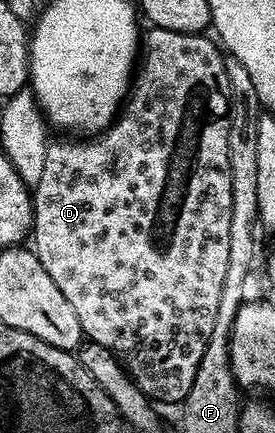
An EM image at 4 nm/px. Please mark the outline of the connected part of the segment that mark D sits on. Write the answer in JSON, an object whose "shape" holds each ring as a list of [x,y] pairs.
{"shape":[[[150,27],[150,28],[149,28],[149,29],[148,29],[148,31],[149,31],[149,33],[147,33],[147,34],[146,34],[146,36],[145,36],[145,33],[144,33],[144,35],[142,35],[142,36],[141,36],[141,37],[140,37],[140,40],[139,40],[139,67],[138,67],[138,68],[137,68],[137,69],[136,69],[136,72],[135,72],[135,75],[134,75],[134,77],[133,77],[133,79],[132,79],[132,81],[131,81],[131,87],[130,87],[130,90],[129,90],[129,94],[128,94],[128,97],[127,97],[127,99],[126,99],[126,100],[125,100],[125,101],[124,101],[124,103],[122,103],[122,105],[121,105],[121,107],[120,107],[120,109],[119,109],[119,111],[118,111],[118,113],[117,113],[117,119],[116,119],[116,120],[114,120],[114,121],[113,121],[113,123],[112,123],[112,124],[110,124],[110,125],[109,125],[109,127],[108,127],[108,128],[106,128],[106,129],[105,129],[105,131],[104,131],[104,132],[99,132],[99,133],[96,133],[96,134],[93,134],[93,135],[90,135],[90,136],[89,136],[89,137],[88,137],[88,138],[69,138],[69,139],[73,139],[73,140],[57,140],[57,139],[54,139],[54,140],[53,140],[53,141],[52,141],[52,143],[50,143],[50,145],[49,145],[49,149],[48,149],[48,150],[47,150],[47,159],[46,159],[46,160],[45,160],[45,162],[44,162],[44,165],[43,165],[43,175],[41,175],[41,177],[40,177],[40,178],[39,178],[39,182],[38,182],[38,183],[37,183],[37,184],[34,184],[34,185],[32,185],[32,188],[31,188],[31,195],[32,195],[32,198],[33,198],[33,230],[32,230],[32,233],[31,233],[31,241],[32,241],[32,240],[33,240],[33,244],[32,244],[32,243],[31,243],[31,250],[32,250],[32,251],[33,251],[33,252],[34,252],[34,254],[35,254],[35,255],[37,255],[37,257],[38,257],[38,258],[39,258],[39,262],[43,262],[43,270],[47,270],[47,274],[51,274],[51,282],[55,282],[55,286],[59,286],[59,290],[60,290],[60,291],[61,291],[61,293],[63,293],[63,298],[67,298],[67,302],[71,302],[71,307],[73,307],[73,308],[74,308],[74,309],[75,309],[75,318],[79,318],[79,326],[80,326],[80,327],[81,327],[81,330],[82,330],[82,333],[84,333],[84,335],[85,335],[85,336],[86,336],[86,337],[88,337],[88,339],[89,339],[89,340],[90,340],[90,341],[92,341],[92,343],[94,343],[94,344],[98,344],[98,345],[99,345],[99,346],[107,346],[107,350],[111,350],[111,351],[112,351],[112,352],[113,352],[113,355],[114,355],[114,356],[116,356],[116,357],[117,357],[117,359],[118,359],[118,360],[120,360],[120,361],[121,361],[121,363],[122,363],[122,364],[124,364],[124,365],[125,365],[125,370],[126,370],[126,372],[128,372],[128,373],[129,373],[129,375],[130,375],[130,376],[132,376],[132,377],[133,377],[133,381],[135,381],[135,382],[136,382],[136,384],[137,384],[137,385],[138,385],[138,386],[140,386],[140,387],[141,387],[141,391],[142,391],[142,392],[144,392],[144,393],[145,393],[145,395],[146,395],[146,396],[148,396],[148,397],[149,397],[149,399],[150,399],[150,401],[153,401],[153,402],[158,402],[158,401],[157,401],[157,400],[162,400],[162,402],[163,402],[163,403],[165,403],[165,404],[174,404],[174,406],[177,406],[177,405],[180,405],[180,404],[181,404],[181,403],[182,403],[182,402],[183,402],[183,401],[184,401],[184,400],[185,400],[185,399],[186,399],[186,398],[187,398],[187,394],[188,394],[188,393],[189,393],[189,391],[190,391],[190,390],[191,390],[191,382],[195,382],[195,370],[199,370],[199,362],[203,362],[203,350],[207,350],[207,338],[211,338],[211,330],[215,330],[215,313],[217,313],[217,312],[218,312],[218,311],[219,311],[219,298],[220,298],[220,296],[222,296],[222,294],[223,294],[223,278],[227,278],[227,250],[228,250],[228,248],[230,248],[230,246],[231,246],[231,166],[230,166],[230,165],[229,165],[229,163],[228,163],[228,162],[227,162],[227,134],[228,134],[228,133],[229,133],[229,83],[228,83],[228,82],[227,82],[227,74],[226,74],[226,73],[225,73],[225,56],[224,56],[224,55],[223,55],[223,52],[222,52],[222,49],[221,49],[221,48],[220,48],[220,47],[218,47],[218,45],[217,45],[217,44],[216,44],[216,43],[214,43],[214,41],[213,41],[213,40],[212,40],[212,39],[210,39],[210,40],[211,40],[211,41],[209,41],[209,40],[208,40],[208,38],[207,38],[207,37],[208,37],[208,35],[205,35],[205,34],[198,34],[198,33],[196,33],[196,32],[176,32],[176,31],[175,31],[175,30],[163,30],[163,29],[162,29],[162,28],[154,28],[154,27]]]}

